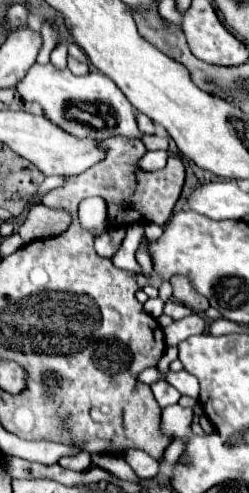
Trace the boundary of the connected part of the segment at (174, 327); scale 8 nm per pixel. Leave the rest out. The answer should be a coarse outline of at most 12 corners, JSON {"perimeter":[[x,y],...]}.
{"perimeter":[[197,314],[173,322],[165,342],[177,346],[189,336],[203,334],[205,322]]}

